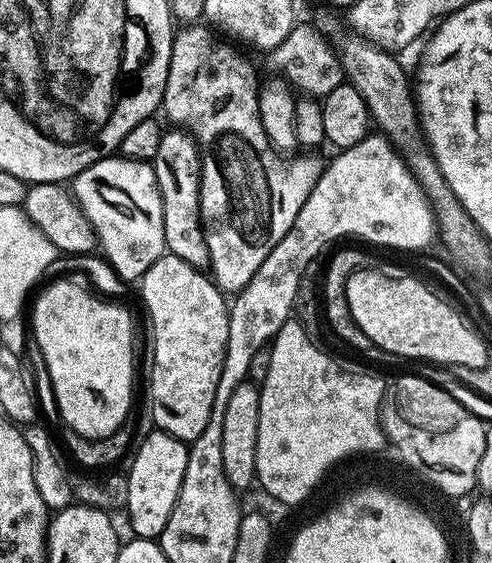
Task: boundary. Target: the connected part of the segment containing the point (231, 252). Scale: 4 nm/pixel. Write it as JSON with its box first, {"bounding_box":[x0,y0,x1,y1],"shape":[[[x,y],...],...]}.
{"bounding_box":[161,23,325,295],"shape":[[[187,23],[182,28],[173,39],[169,79],[165,83],[161,109],[175,124],[172,126],[190,133],[199,147],[199,214],[203,220],[205,243],[209,243],[209,273],[224,294],[234,295],[253,279],[257,267],[265,263],[265,255],[285,239],[289,227],[293,227],[293,219],[297,219],[297,211],[301,211],[305,199],[309,199],[309,191],[313,191],[325,165],[315,157],[295,157],[286,161],[283,158],[286,156],[269,143],[265,127],[261,127],[261,81],[255,78],[254,67],[206,24]]]}

